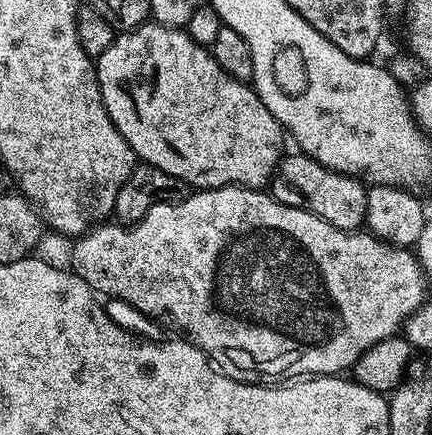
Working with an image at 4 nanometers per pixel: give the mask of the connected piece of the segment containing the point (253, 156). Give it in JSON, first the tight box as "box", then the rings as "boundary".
{"box":[95,23,287,191],"boundary":[[[146,23],[131,33],[117,33],[111,47],[107,47],[107,51],[103,51],[103,55],[96,58],[95,64],[99,91],[103,95],[103,107],[107,107],[107,115],[111,119],[111,123],[115,123],[119,135],[123,135],[123,139],[127,139],[134,155],[144,164],[159,167],[159,171],[167,171],[167,175],[175,175],[175,179],[183,179],[197,191],[218,189],[224,185],[242,185],[244,189],[264,190],[272,182],[273,172],[277,169],[283,156],[281,148],[284,147],[285,141],[287,142],[285,130],[277,122],[275,115],[271,115],[271,111],[267,111],[263,99],[259,99],[252,84],[229,77],[227,71],[223,71],[223,67],[219,67],[219,63],[215,63],[212,52],[206,46],[195,44],[184,28],[168,29],[166,25]]]}

